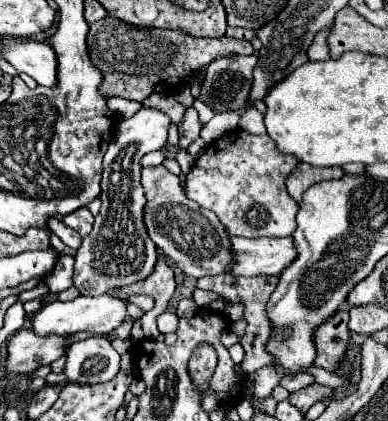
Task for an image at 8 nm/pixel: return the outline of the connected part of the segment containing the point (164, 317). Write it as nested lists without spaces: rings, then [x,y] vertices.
[[[164,311],[158,317],[158,329],[160,333],[174,333],[178,329],[178,315],[172,311]]]

